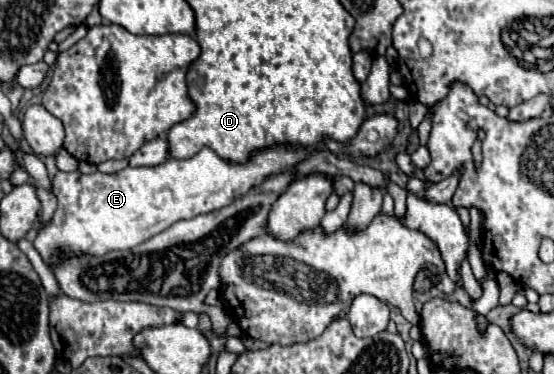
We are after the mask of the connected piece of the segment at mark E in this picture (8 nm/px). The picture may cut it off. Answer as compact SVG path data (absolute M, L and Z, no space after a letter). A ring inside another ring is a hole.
M273 146L257 152L247 164L231 164L221 160L211 148L203 148L189 160L167 158L163 164L151 168L127 166L113 174L57 172L53 176L53 194L59 204L53 220L37 232L33 246L49 268L55 268L65 258L83 254L103 256L111 250L135 248L179 220L223 208L271 174L293 170L307 152Z

